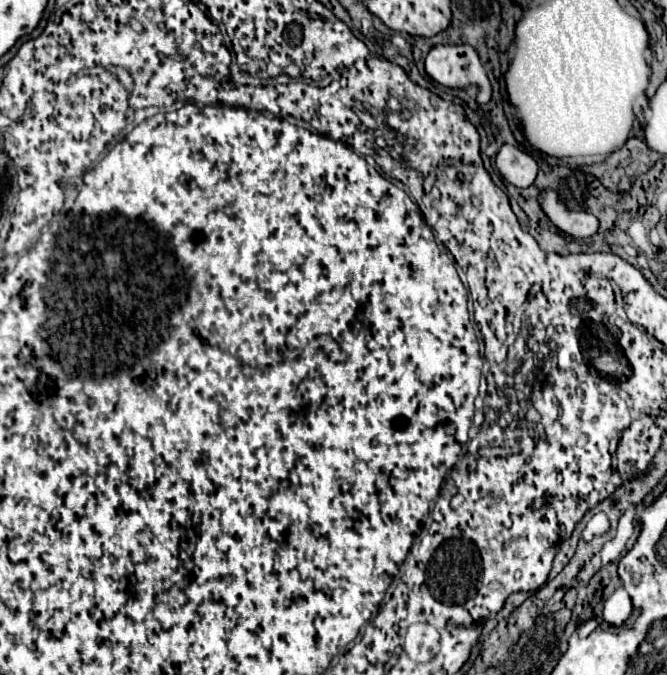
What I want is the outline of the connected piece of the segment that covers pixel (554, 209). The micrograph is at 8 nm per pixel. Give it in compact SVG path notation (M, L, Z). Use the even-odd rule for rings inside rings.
M548 190L540 200L544 212L550 216L550 220L570 238L588 238L594 236L600 228L600 220L590 212L568 212L562 208L562 204L556 200L556 192Z

